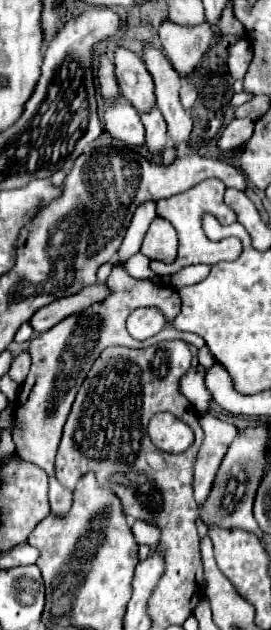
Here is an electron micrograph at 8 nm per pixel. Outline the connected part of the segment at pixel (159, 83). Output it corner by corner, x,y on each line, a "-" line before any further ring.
146,47
142,59
144,59
150,75
154,77
156,105
168,123
168,133
174,141
174,147
190,143
192,115
188,109
182,107
182,103
178,99
178,91
182,85
180,75
174,73
174,67
168,63
164,51
160,51
156,47

